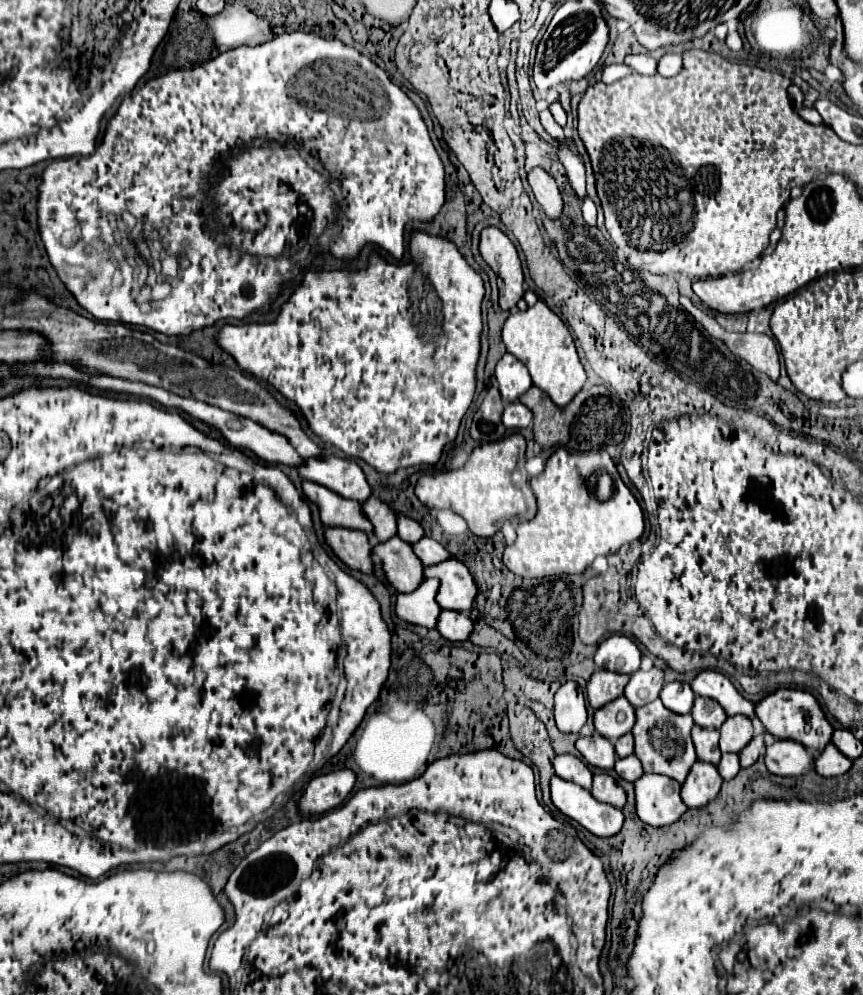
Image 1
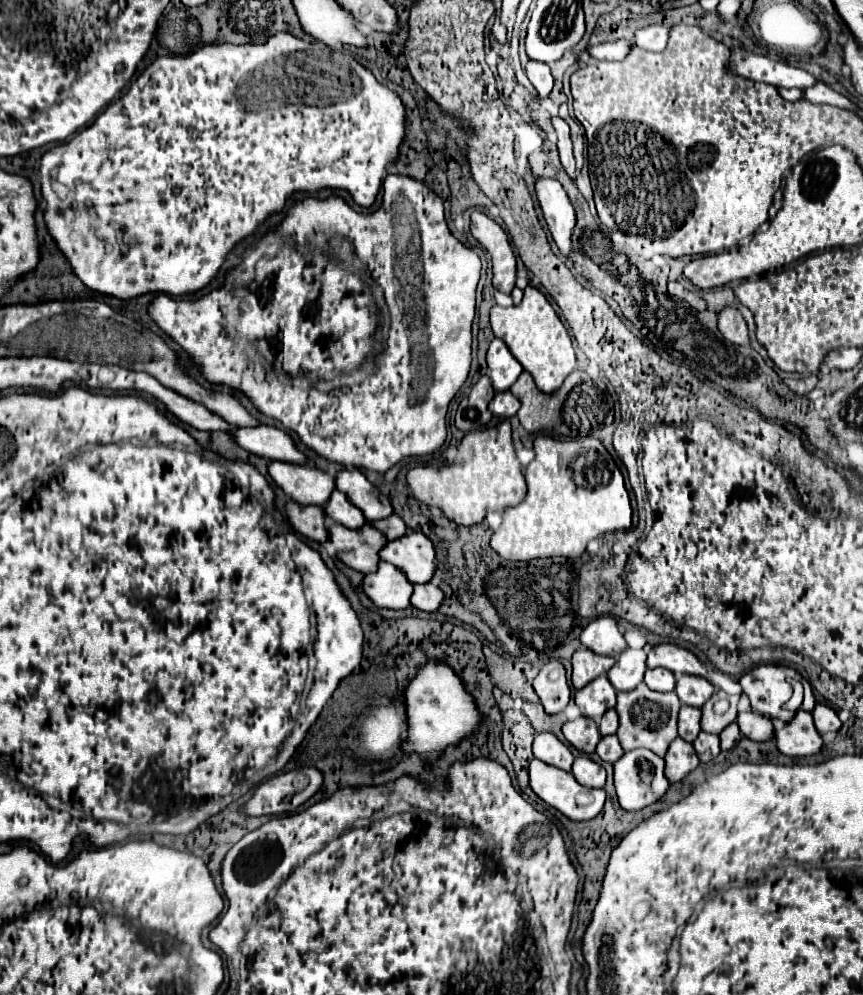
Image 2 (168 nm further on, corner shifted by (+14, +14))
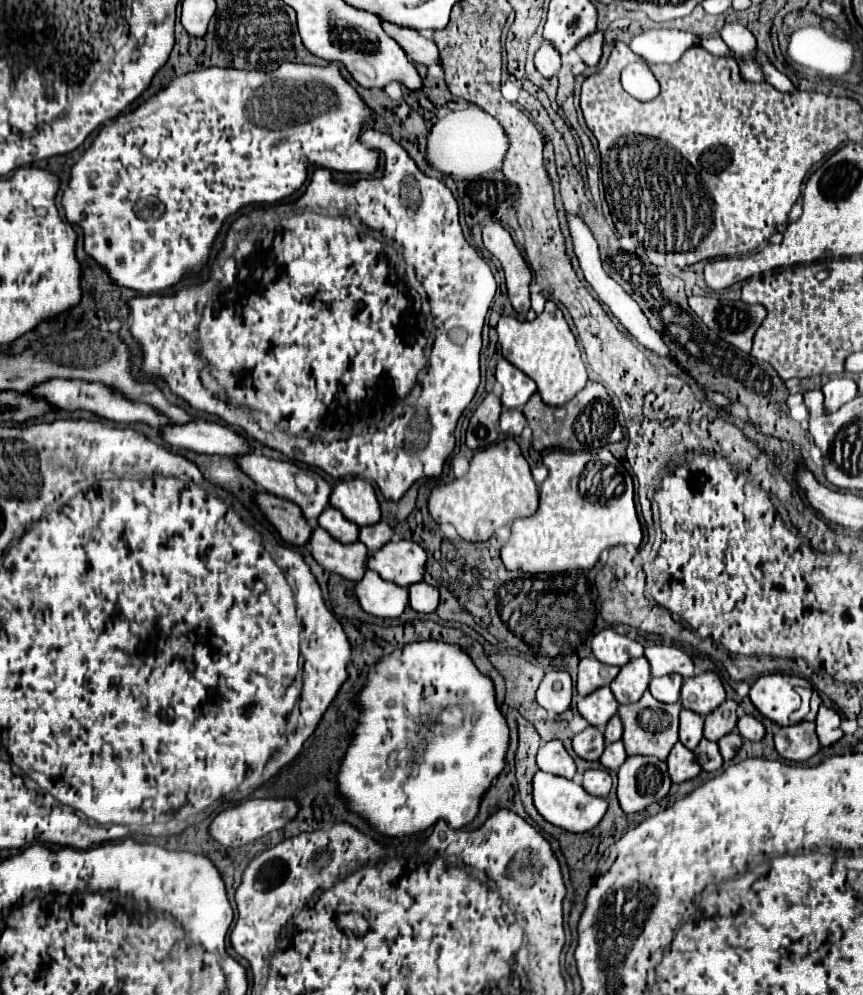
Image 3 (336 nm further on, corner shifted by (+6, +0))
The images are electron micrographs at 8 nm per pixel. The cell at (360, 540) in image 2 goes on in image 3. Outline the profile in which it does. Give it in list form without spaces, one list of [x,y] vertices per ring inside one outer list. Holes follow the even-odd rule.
[[[314,526],[308,544],[312,548],[312,558],[330,572],[336,572],[348,580],[356,580],[366,570],[368,550],[366,546],[362,546],[362,542],[340,544],[332,540],[326,530]]]

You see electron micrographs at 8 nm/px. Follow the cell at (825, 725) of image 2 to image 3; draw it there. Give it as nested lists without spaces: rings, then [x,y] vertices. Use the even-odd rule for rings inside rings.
[[[824,704],[820,706],[816,716],[816,734],[818,734],[820,746],[830,746],[842,738],[844,732],[840,730],[840,716],[834,708],[826,708]]]

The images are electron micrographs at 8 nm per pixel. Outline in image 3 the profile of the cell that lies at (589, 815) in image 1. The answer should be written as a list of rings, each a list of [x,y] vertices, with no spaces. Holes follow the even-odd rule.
[[[536,772],[532,796],[534,796],[534,806],[540,812],[540,816],[546,822],[550,822],[558,828],[564,828],[568,832],[588,832],[602,820],[602,816],[608,808],[608,802],[604,798],[592,796],[580,784],[576,784],[568,778],[556,776],[556,774],[548,774],[548,772]]]

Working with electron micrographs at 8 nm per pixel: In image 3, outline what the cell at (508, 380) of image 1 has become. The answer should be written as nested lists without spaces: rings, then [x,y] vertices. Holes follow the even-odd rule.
[[[504,358],[496,366],[496,380],[502,386],[502,406],[504,408],[522,408],[528,398],[536,392],[536,384],[522,370],[506,362]]]

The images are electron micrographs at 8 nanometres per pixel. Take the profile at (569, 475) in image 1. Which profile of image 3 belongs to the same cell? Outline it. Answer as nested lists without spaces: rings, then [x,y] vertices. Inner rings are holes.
[[[552,450],[544,456],[544,464],[548,468],[548,478],[540,486],[540,508],[534,516],[516,520],[512,524],[512,536],[502,548],[500,556],[508,570],[536,574],[536,572],[564,572],[574,568],[592,568],[604,548],[618,544],[638,546],[642,542],[642,526],[638,522],[634,508],[632,476],[626,472],[622,462],[616,460],[608,450],[600,450],[598,454],[588,452],[570,454],[562,450]]]

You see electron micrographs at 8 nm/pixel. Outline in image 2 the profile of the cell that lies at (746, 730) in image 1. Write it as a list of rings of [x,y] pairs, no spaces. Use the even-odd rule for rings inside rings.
[[[714,692],[714,696],[702,706],[702,722],[700,722],[702,730],[708,734],[720,734],[728,724],[732,724],[736,720],[738,700],[740,700],[740,696],[730,696],[726,692]],[[720,700],[728,702],[728,710],[724,710],[724,712],[714,710],[716,702],[720,702]]]

